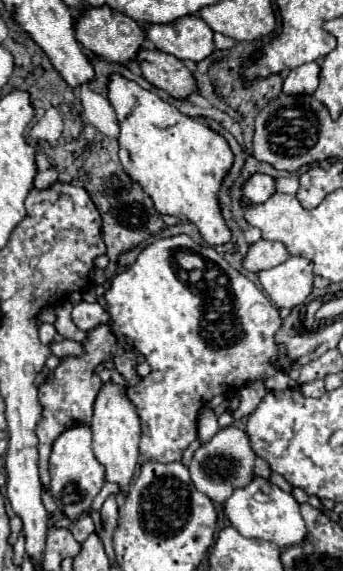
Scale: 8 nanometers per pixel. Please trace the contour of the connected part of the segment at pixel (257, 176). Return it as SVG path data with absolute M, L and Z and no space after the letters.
M254 173L242 187L244 195L252 201L252 203L264 203L274 191L274 179L268 177L268 175L262 175L262 173Z

